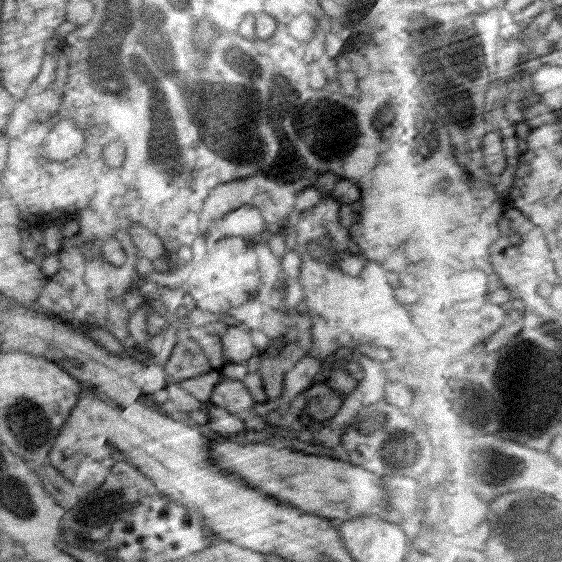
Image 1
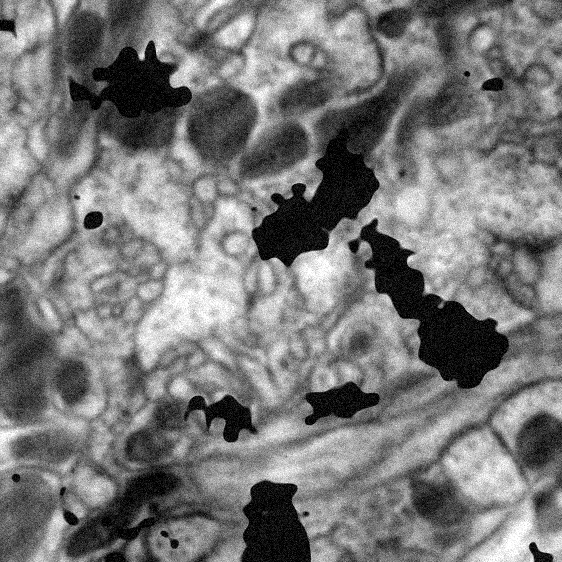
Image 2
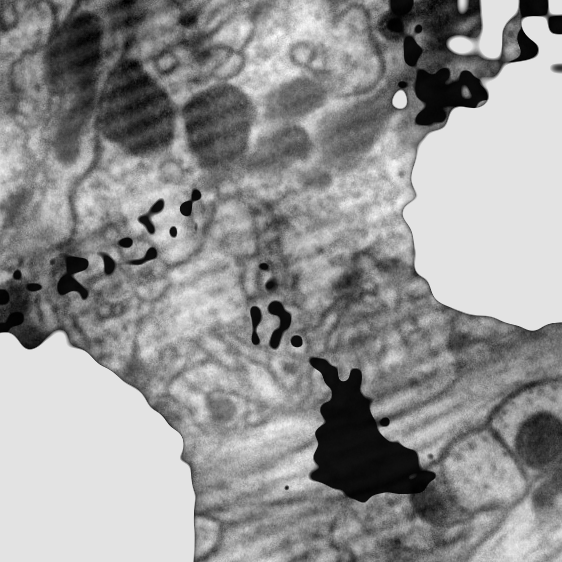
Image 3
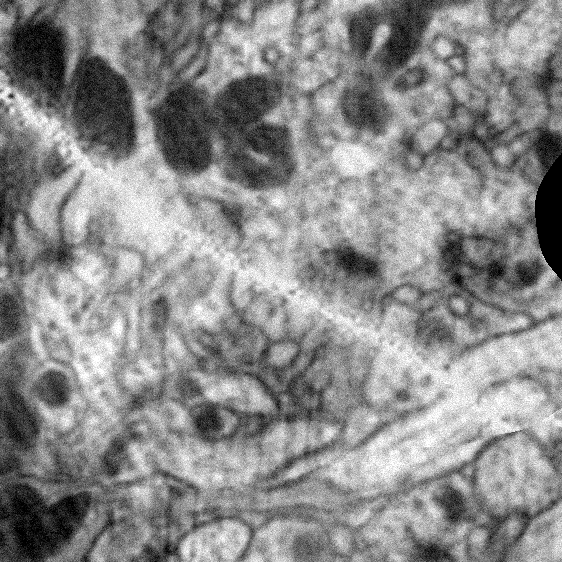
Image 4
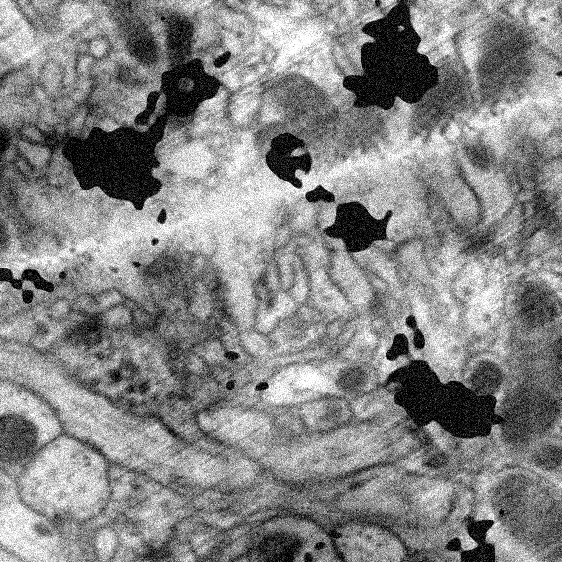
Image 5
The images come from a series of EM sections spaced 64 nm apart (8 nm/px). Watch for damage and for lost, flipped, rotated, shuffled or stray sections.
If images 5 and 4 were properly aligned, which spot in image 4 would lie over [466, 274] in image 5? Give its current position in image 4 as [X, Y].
[71, 282]

